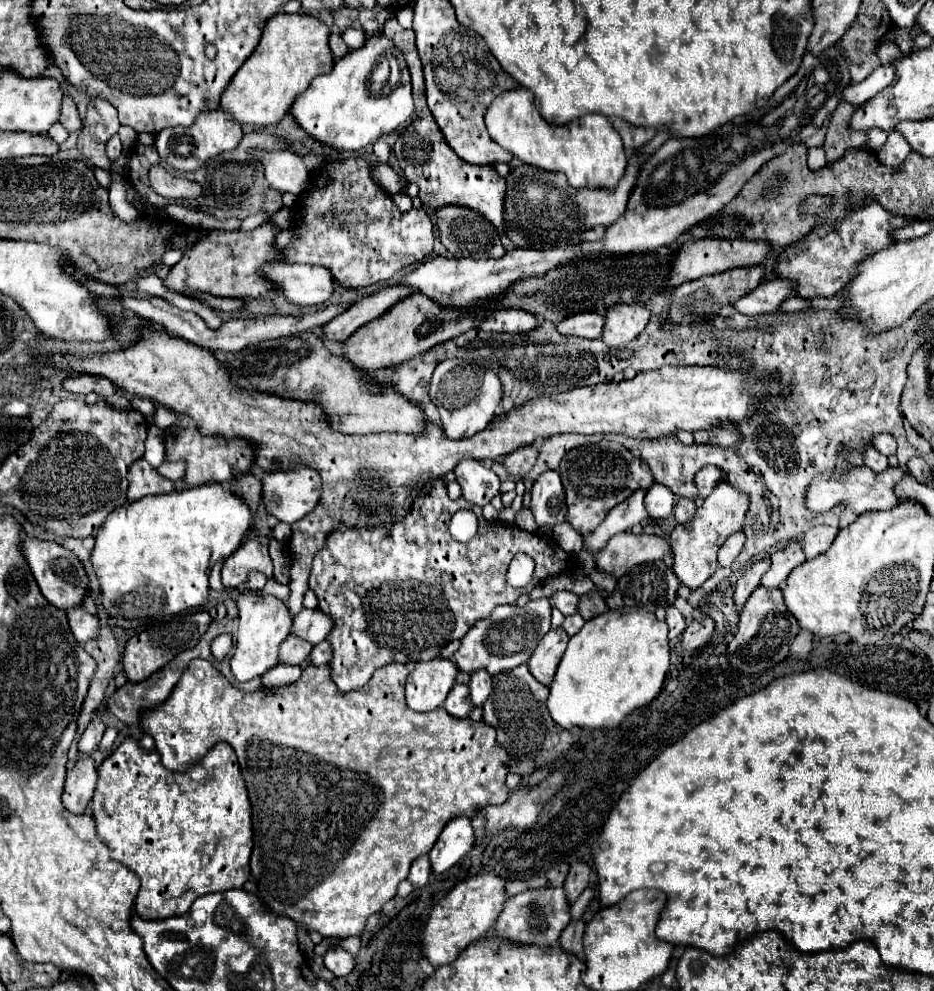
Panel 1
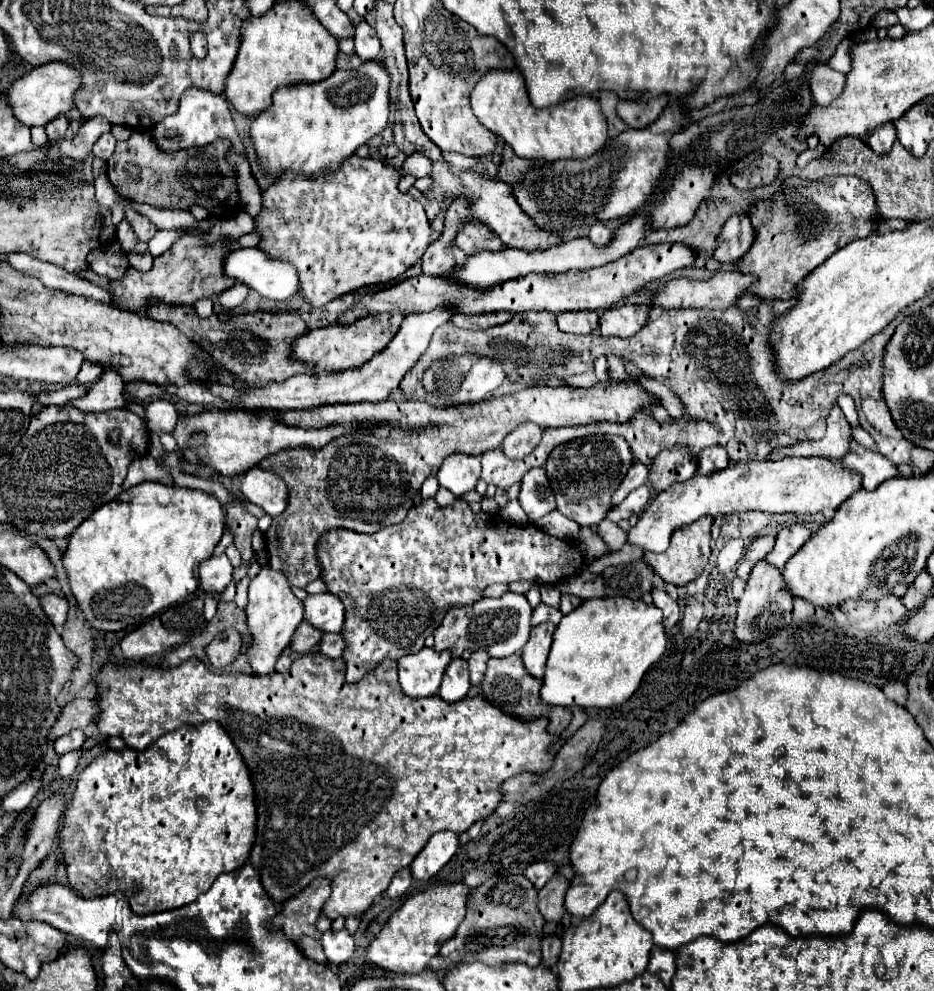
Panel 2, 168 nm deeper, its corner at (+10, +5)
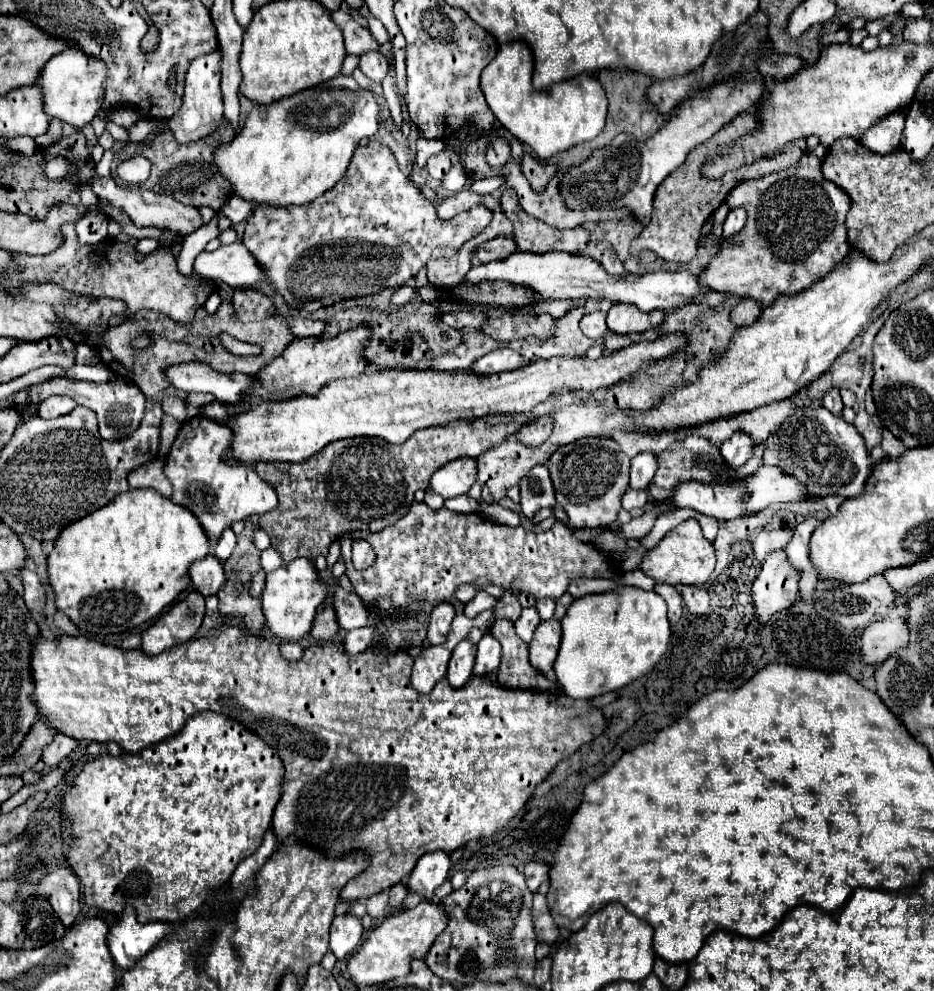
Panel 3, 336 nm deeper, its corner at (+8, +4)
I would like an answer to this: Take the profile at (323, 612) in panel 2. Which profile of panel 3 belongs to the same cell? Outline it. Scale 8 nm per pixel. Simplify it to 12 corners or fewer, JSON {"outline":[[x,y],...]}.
{"outline":[[340,557],[333,566],[332,605],[344,631],[368,625],[356,593],[340,587],[346,570]]}

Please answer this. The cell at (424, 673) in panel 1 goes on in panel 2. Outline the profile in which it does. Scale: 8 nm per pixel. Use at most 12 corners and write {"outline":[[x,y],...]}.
{"outline":[[424,648],[400,658],[402,690],[434,696],[452,656]]}

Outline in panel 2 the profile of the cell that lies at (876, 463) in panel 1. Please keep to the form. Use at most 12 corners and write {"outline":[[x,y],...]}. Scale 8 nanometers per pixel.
{"outline":[[832,406],[826,436],[779,446],[769,455],[844,456],[852,432],[840,406]]}

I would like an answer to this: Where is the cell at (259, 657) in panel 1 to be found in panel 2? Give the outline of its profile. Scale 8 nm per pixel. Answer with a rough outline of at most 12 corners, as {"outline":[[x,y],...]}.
{"outline":[[284,572],[250,582],[254,674],[270,674],[304,620]]}

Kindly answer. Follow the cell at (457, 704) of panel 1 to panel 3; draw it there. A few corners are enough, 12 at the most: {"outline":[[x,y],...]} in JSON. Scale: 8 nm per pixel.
{"outline":[[464,639],[452,651],[446,679],[460,689],[470,681],[474,645]]}

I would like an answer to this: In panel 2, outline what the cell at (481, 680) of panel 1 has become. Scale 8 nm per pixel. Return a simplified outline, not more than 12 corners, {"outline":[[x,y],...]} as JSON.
{"outline":[[472,652],[470,684],[480,684],[486,672],[488,654]]}

